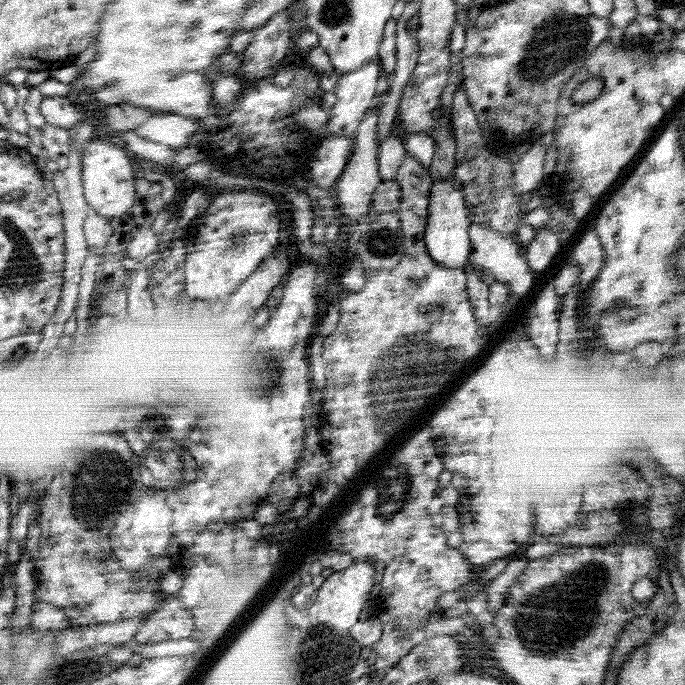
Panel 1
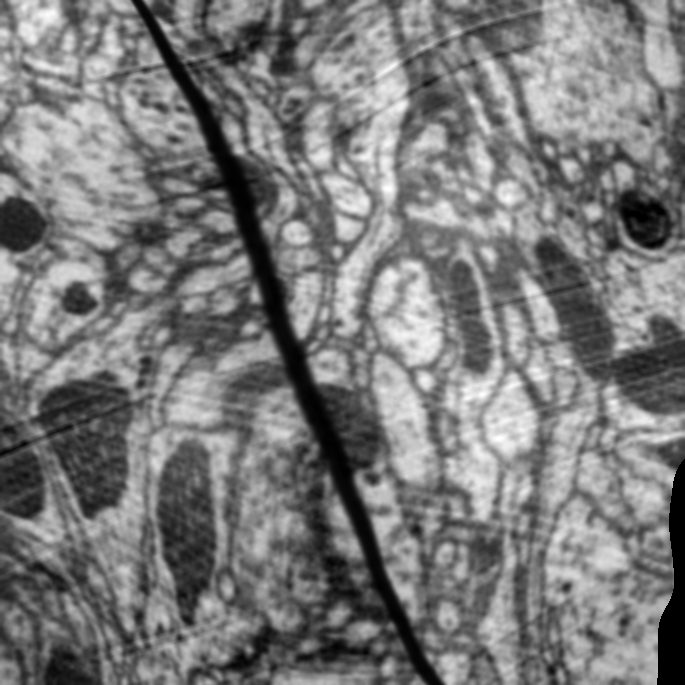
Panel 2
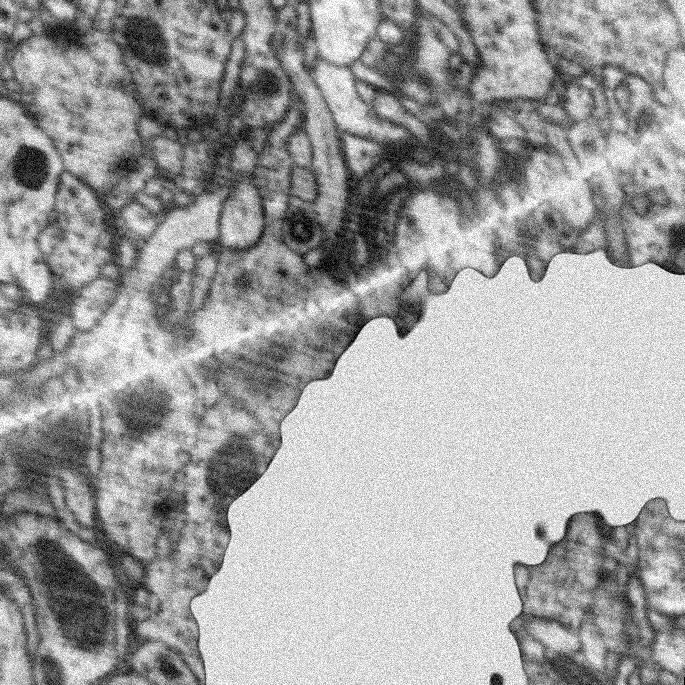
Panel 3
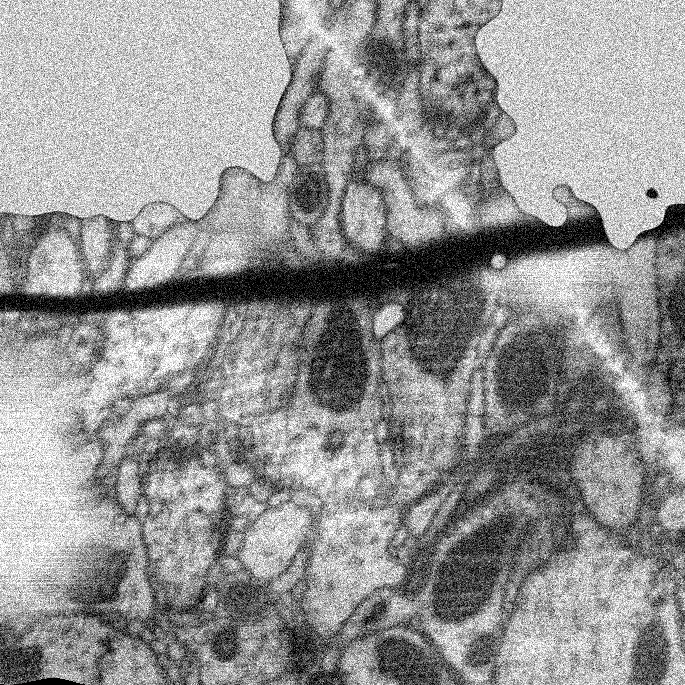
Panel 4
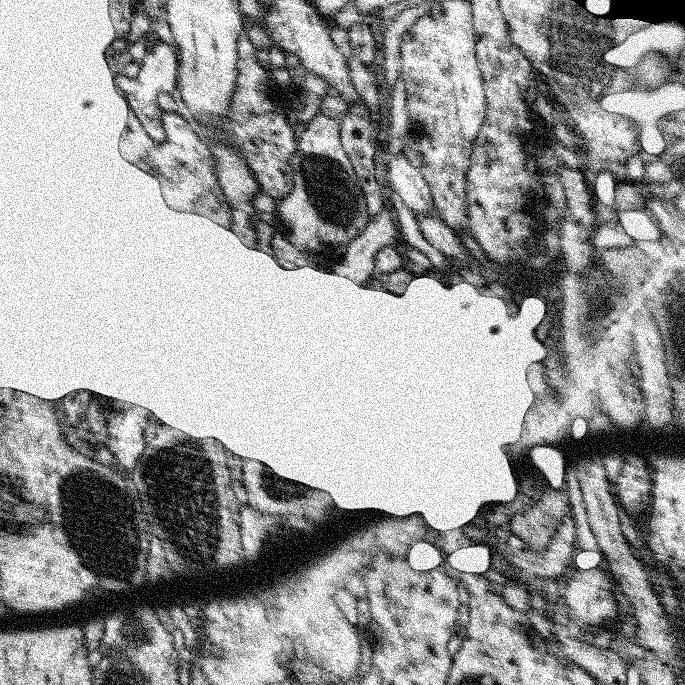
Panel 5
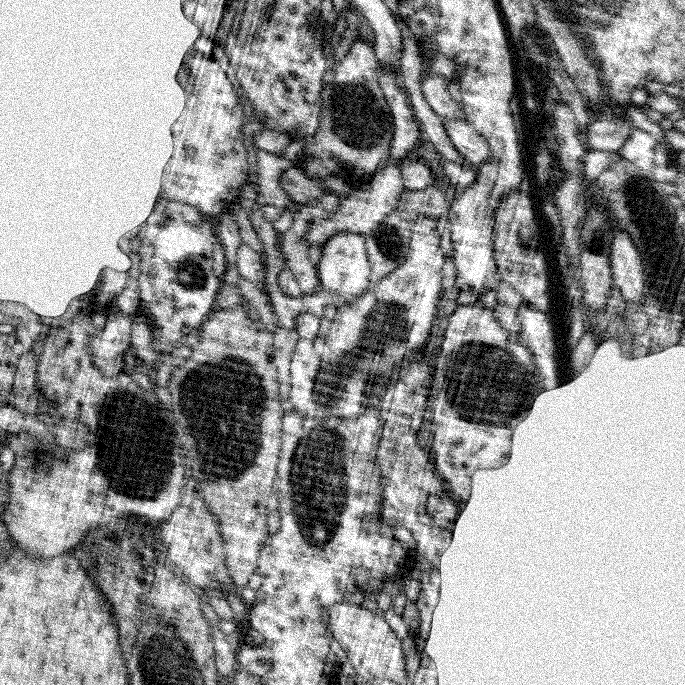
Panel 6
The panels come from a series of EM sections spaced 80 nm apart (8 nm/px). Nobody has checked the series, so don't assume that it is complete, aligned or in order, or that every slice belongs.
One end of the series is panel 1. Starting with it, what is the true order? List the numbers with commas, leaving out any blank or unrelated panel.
1, 3, 4, 2, 6, 5

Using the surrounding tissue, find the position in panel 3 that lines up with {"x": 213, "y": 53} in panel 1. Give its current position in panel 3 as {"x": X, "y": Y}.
{"x": 464, "y": 43}

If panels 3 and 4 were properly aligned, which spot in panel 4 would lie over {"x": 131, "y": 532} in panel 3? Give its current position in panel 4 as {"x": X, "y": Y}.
{"x": 430, "y": 476}

